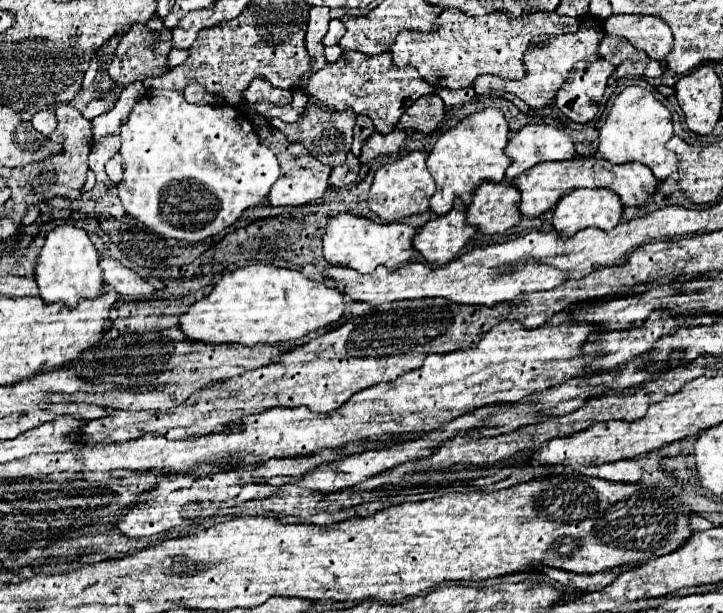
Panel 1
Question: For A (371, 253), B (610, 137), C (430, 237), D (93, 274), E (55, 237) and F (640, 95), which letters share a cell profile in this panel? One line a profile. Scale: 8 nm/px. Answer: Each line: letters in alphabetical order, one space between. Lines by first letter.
A
B F
C
D E

